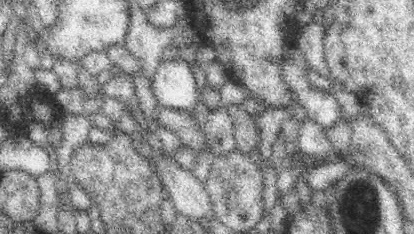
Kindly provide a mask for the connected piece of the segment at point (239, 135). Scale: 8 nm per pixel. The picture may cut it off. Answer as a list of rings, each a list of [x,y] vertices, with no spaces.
[[[240,106],[228,108],[233,124],[235,148],[242,153],[250,155],[257,149],[260,139],[260,130],[256,122],[256,115],[248,112]]]

